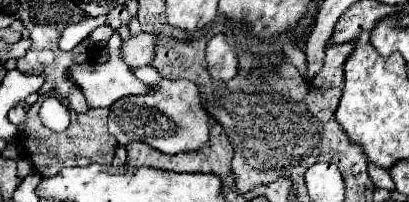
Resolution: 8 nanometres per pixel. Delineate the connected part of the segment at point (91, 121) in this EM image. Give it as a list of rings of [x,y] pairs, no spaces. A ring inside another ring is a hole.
[[[34,107],[30,109],[26,123],[18,127],[18,133],[20,133],[18,135],[18,147],[22,149],[24,157],[28,155],[26,159],[32,161],[32,165],[34,165],[34,169],[40,177],[58,175],[62,171],[62,167],[84,167],[84,165],[90,165],[90,163],[110,165],[112,159],[114,159],[118,143],[108,133],[108,127],[106,127],[108,109],[88,109],[86,113],[76,113],[76,111],[70,111],[70,113],[72,113],[72,123],[64,133],[54,133],[50,129],[40,127],[40,123],[32,123],[32,121],[36,121]],[[46,137],[48,137],[50,145],[44,145]],[[30,145],[32,145],[32,149],[30,149]]]

